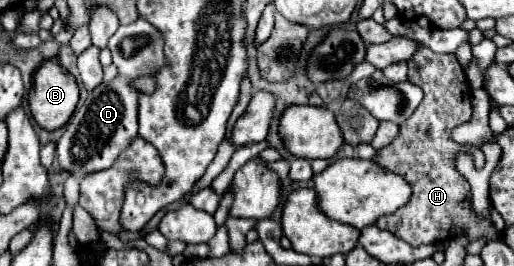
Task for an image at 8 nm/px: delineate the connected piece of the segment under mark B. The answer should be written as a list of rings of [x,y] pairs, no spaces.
[[[44,61],[34,73],[30,111],[36,123],[54,131],[68,123],[78,103],[78,83],[72,73],[54,61]]]

